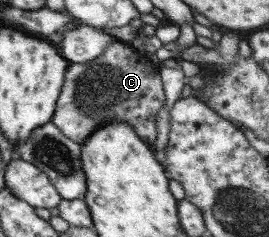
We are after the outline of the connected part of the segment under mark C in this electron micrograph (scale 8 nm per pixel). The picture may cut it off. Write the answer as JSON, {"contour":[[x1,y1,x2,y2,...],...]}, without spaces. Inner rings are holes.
{"contour":[[119,40,112,41,99,57,89,61,89,67,88,69,85,69,85,67,69,67,69,69,66,69,50,122,65,137,81,145,82,141,91,132,94,132,95,128,103,124,110,124,115,120,121,120,127,122,141,140,149,146,153,145,157,135,155,125,157,112,165,102,158,67,145,57,145,53,138,52,132,49,129,44]]}

